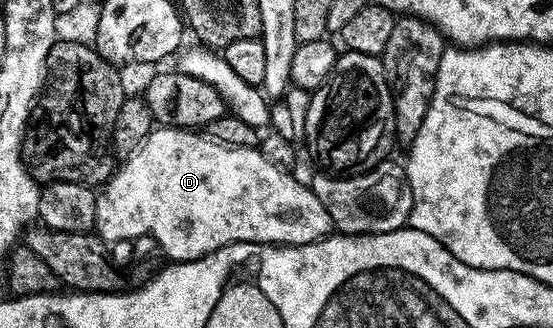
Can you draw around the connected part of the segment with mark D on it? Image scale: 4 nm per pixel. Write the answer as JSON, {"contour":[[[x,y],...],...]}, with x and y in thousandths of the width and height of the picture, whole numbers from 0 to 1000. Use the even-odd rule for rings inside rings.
{"contour":[[[284,387],[262,421],[262,433],[253,442],[242,466],[231,470],[224,482],[219,518],[206,524],[197,549],[188,555],[186,573],[175,588],[175,680],[172,707],[184,735],[206,741],[204,735],[233,735],[239,723],[278,723],[291,744],[295,768],[306,780],[307,799],[351,796],[367,777],[385,771],[396,753],[432,741],[434,735],[452,735],[470,747],[553,747],[564,735],[579,735],[580,726],[597,720],[602,698],[602,674],[591,655],[591,631],[577,619],[577,607],[566,591],[564,573],[544,552],[535,552],[528,540],[521,512],[508,512],[494,491],[472,466],[470,451],[441,454],[439,448],[418,448],[405,442],[400,430],[389,430],[383,418],[363,399],[345,393],[316,393],[311,387]]]}

